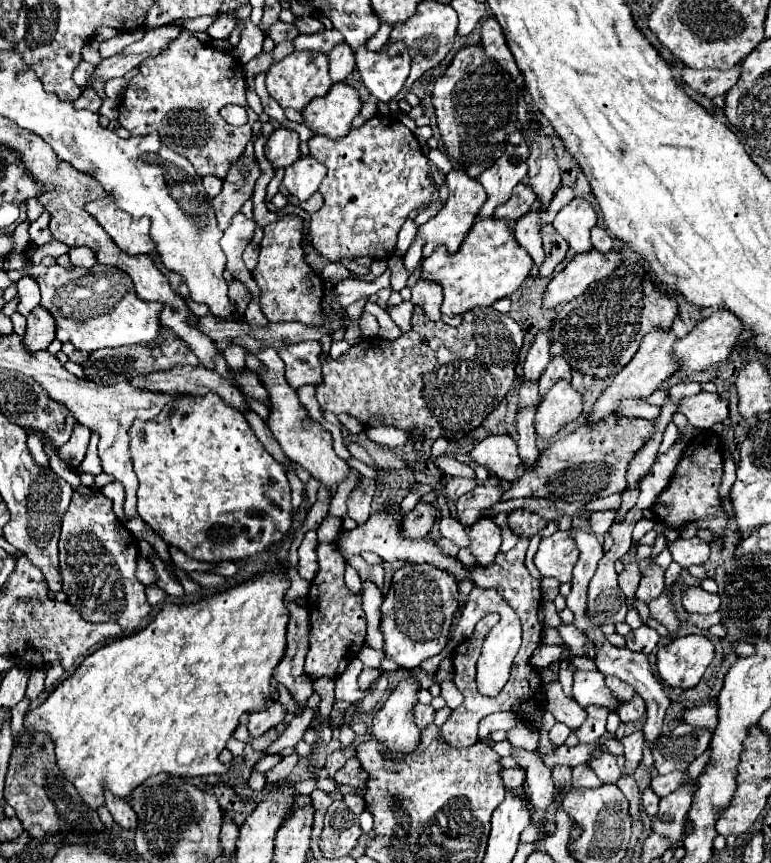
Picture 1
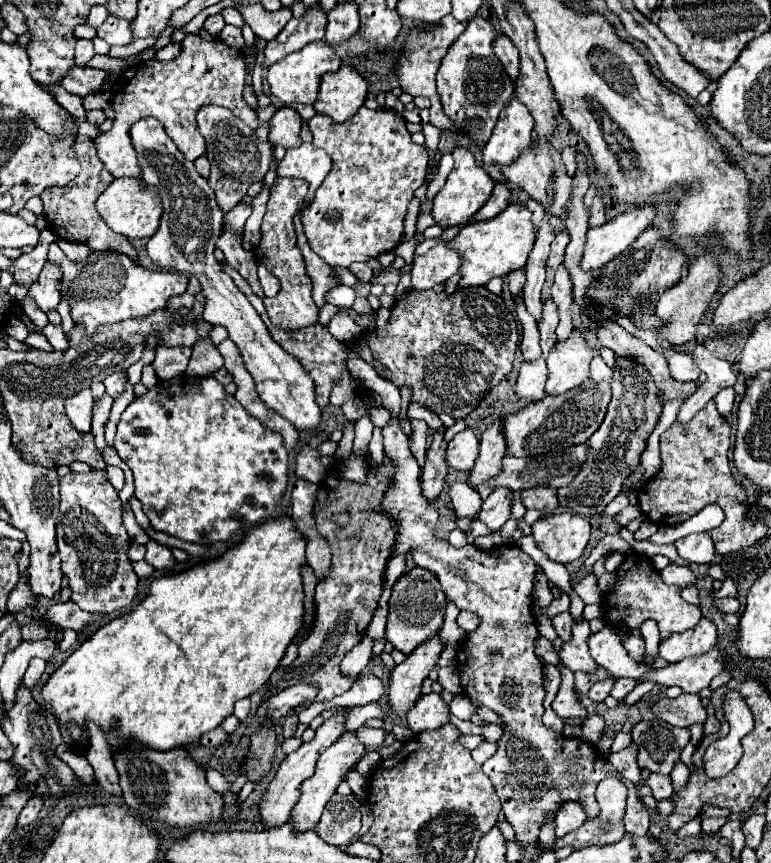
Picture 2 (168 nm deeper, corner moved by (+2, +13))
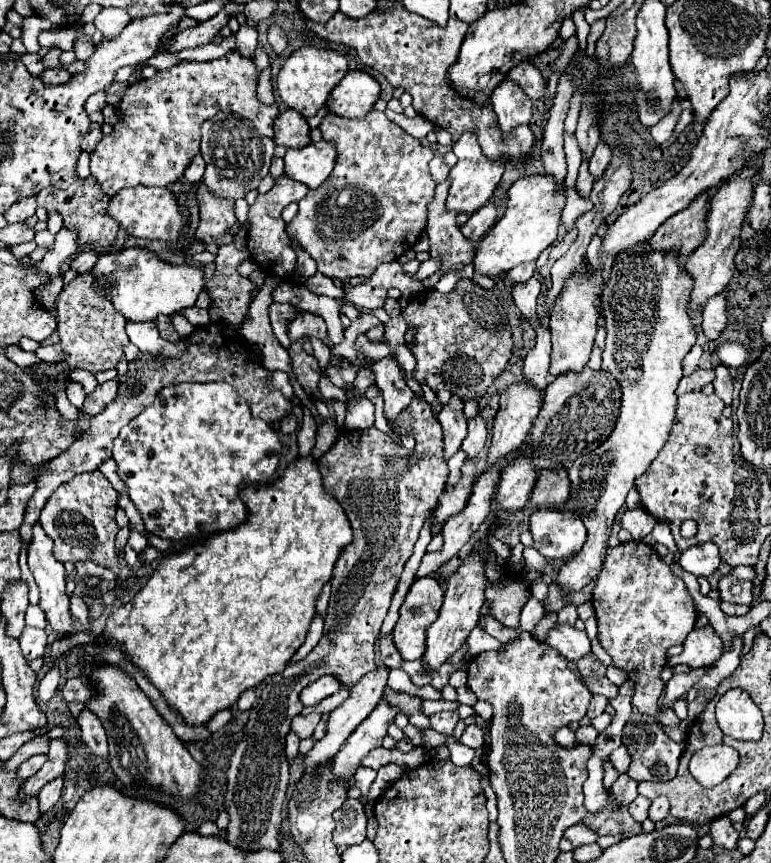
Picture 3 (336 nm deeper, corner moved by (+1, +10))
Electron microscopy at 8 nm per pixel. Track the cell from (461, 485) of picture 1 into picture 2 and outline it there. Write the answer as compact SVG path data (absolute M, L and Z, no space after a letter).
M465 428L463 432L459 432L447 444L447 450L445 450L445 460L449 468L461 470L461 472L469 472L477 456L479 456L479 440L471 428Z

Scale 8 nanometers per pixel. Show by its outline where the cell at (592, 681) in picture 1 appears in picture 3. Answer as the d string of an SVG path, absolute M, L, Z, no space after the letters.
M556 623L554 629L546 633L544 643L558 649L568 661L578 661L582 655L590 653L590 639L586 637L586 631L578 631L572 625Z

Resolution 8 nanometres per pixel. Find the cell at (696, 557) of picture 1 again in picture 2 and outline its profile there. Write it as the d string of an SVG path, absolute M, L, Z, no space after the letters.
M705 532L679 538L679 540L675 540L673 546L677 548L677 552L683 560L697 562L697 564L709 564L713 560L713 554L715 554L713 542Z

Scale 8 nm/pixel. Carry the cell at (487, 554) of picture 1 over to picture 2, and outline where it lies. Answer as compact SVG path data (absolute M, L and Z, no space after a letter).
M497 488L481 504L481 510L477 514L477 518L493 532L499 532L501 526L509 520L509 516L511 516L511 490L507 488Z

